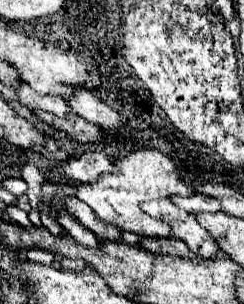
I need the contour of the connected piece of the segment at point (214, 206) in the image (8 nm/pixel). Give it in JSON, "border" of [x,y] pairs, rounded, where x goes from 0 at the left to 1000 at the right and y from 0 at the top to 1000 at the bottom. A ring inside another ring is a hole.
{"border":[[[787,638],[787,645],[705,645],[697,651],[721,678],[754,684],[762,697],[893,697],[902,691],[902,664],[861,651],[861,645],[828,645],[828,638]]]}

